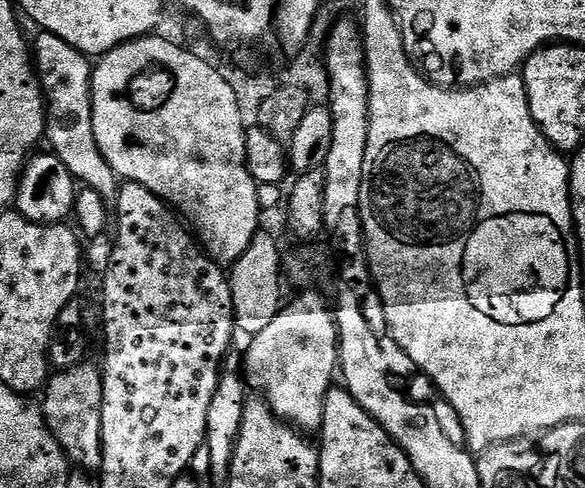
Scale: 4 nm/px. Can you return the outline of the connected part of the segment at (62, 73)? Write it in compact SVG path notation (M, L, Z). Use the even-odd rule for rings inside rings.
M42 31L38 35L32 43L32 54L36 76L44 93L45 140L75 180L83 180L87 188L96 191L107 205L114 207L120 183L97 147L93 131L91 62L85 54L53 33Z

